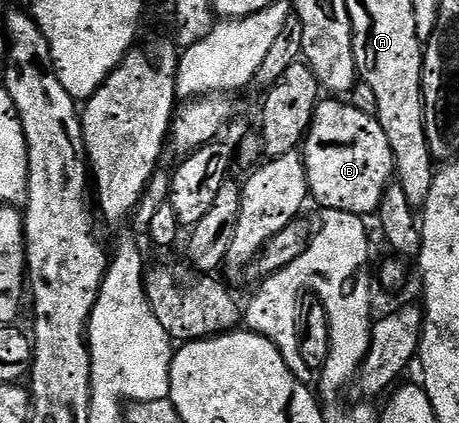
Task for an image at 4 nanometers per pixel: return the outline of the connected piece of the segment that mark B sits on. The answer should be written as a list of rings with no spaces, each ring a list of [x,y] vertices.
[[[345,100],[318,101],[313,113],[313,123],[303,143],[303,157],[309,198],[318,202],[321,210],[342,210],[362,216],[376,215],[381,208],[385,190],[394,181],[395,167],[391,144],[387,140],[387,132],[383,132],[381,123],[376,117],[359,112],[358,108]]]

